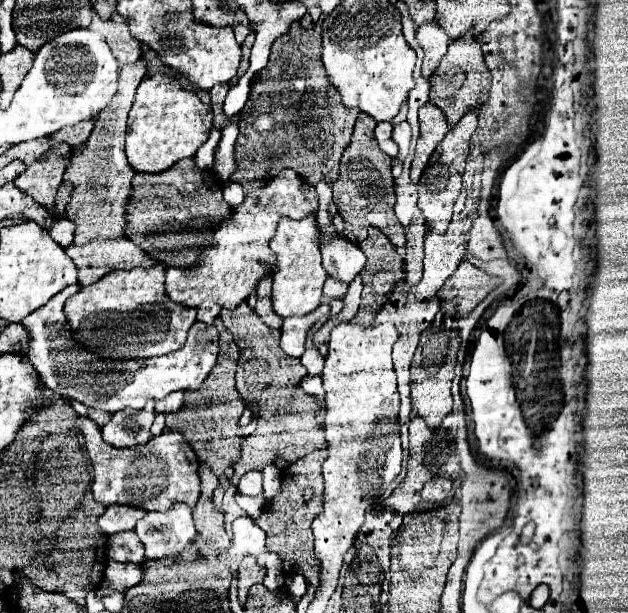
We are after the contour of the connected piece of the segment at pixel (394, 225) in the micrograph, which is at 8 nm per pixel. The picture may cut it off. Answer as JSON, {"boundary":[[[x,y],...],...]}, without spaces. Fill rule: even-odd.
{"boundary":[[[360,113],[356,119],[352,143],[346,147],[342,161],[340,161],[340,177],[334,181],[334,201],[338,205],[338,211],[344,219],[344,237],[352,243],[358,243],[358,225],[366,227],[378,227],[382,229],[394,247],[404,247],[406,235],[404,227],[394,215],[394,177],[392,177],[392,159],[378,147],[374,137],[376,121],[368,117],[366,113]]]}

